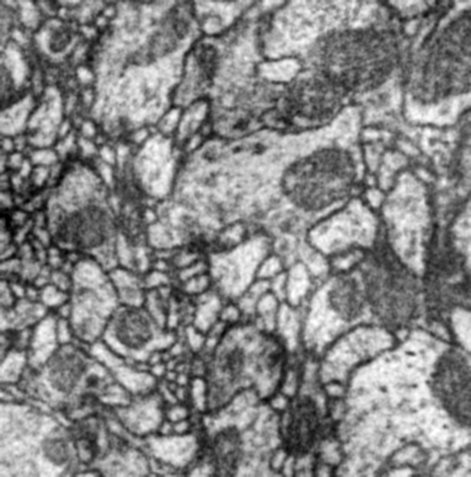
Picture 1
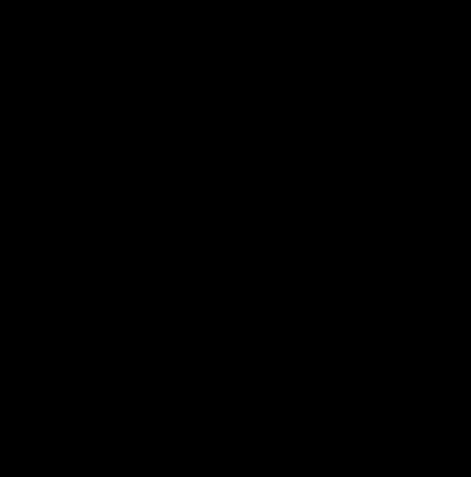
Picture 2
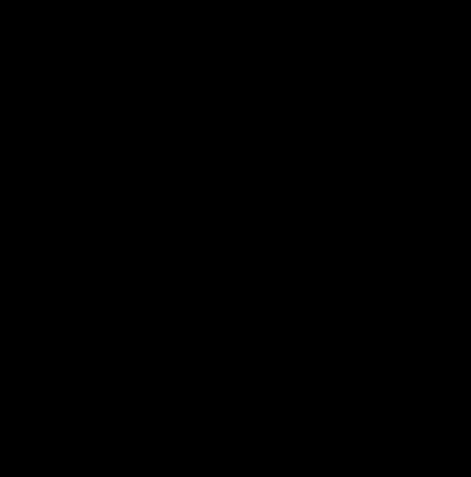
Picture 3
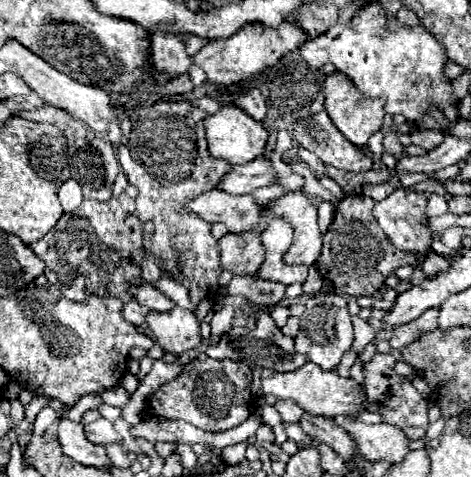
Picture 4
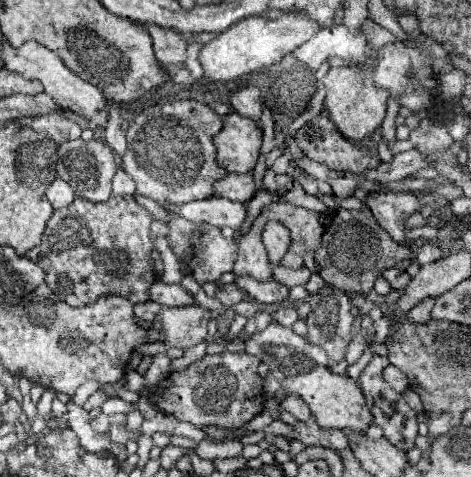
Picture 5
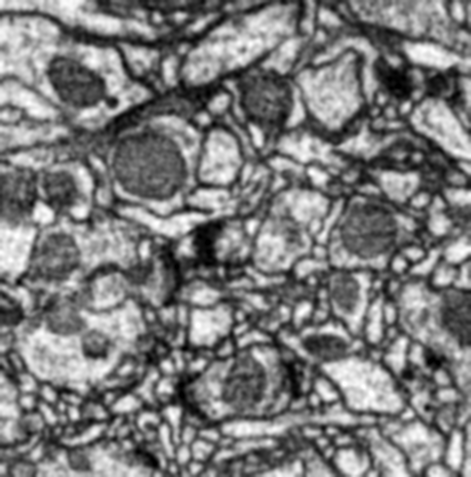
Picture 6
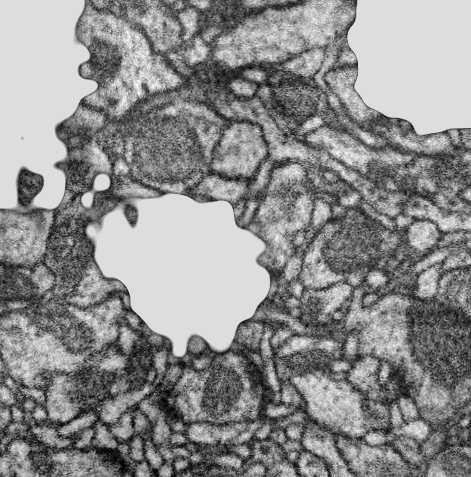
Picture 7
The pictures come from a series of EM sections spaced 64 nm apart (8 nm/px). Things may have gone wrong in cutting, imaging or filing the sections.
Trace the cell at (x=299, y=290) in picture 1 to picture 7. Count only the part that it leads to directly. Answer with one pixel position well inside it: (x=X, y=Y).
(x=228, y=193)

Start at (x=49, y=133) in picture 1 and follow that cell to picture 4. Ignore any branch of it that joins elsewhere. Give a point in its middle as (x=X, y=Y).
(x=102, y=432)

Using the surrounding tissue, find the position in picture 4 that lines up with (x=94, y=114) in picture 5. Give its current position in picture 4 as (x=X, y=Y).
(x=94, y=115)

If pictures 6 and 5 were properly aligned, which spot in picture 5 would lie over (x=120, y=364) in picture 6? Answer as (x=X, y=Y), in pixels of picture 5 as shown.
(x=95, y=361)

